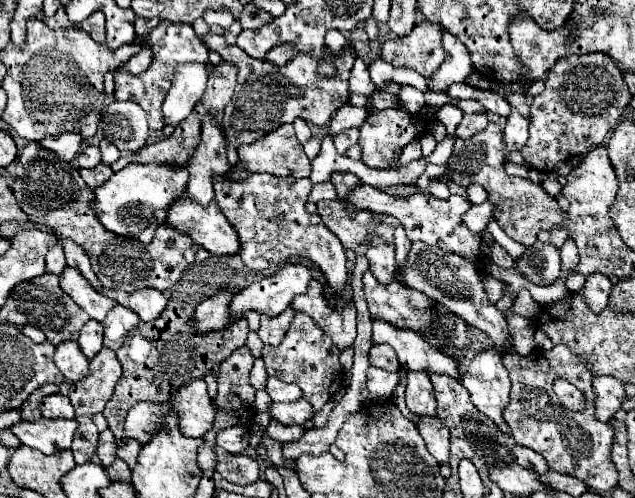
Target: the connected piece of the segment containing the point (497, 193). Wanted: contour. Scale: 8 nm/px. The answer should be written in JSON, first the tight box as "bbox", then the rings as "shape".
{"bbox":[450,124,568,246],"shape":[[[488,124],[486,130],[480,134],[468,138],[468,140],[454,140],[454,152],[450,156],[450,178],[460,184],[468,186],[470,182],[478,182],[486,188],[490,194],[488,200],[496,204],[496,216],[494,220],[504,228],[504,232],[524,244],[530,246],[540,230],[552,230],[568,218],[566,212],[560,208],[554,196],[550,196],[542,184],[534,184],[528,178],[512,178],[504,172],[504,162],[506,162],[506,148],[504,148],[504,138],[502,138],[502,128],[498,124]]]}

